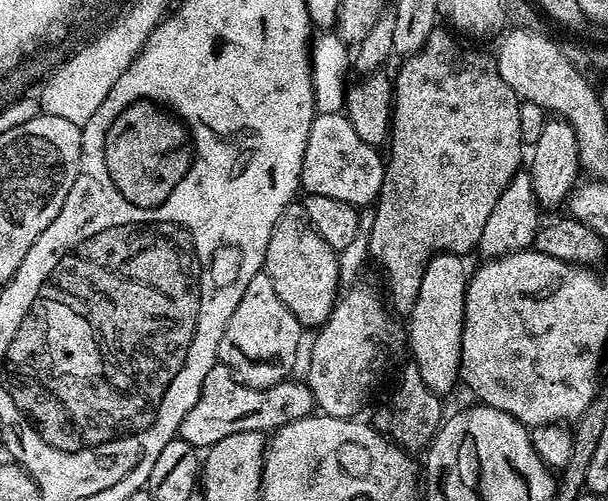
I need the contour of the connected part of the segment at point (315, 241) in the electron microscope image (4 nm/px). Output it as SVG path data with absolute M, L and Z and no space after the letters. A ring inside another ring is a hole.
M286 212L276 223L268 241L263 269L271 277L276 295L301 325L315 329L326 322L339 295L338 254L315 233L302 214L294 213Z

